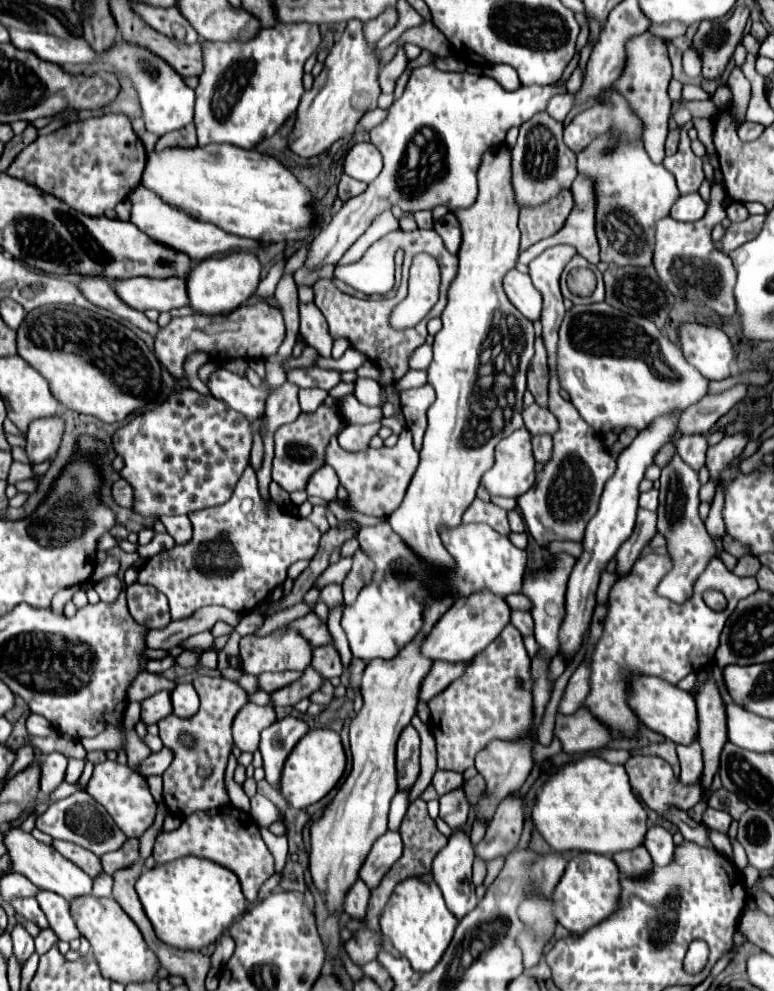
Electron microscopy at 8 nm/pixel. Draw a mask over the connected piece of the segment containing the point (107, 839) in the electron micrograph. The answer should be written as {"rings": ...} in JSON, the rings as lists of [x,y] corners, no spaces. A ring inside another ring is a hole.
{"rings":[[[75,792],[67,798],[51,804],[47,808],[47,812],[39,816],[37,828],[53,838],[79,844],[79,846],[91,850],[95,856],[103,856],[107,852],[119,850],[129,840],[121,832],[121,828],[117,828],[117,824],[113,824],[113,818],[87,792]]]}

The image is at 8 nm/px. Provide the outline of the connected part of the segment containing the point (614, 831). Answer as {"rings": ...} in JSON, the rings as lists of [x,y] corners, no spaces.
{"rings":[[[585,756],[575,764],[567,764],[557,770],[537,794],[537,802],[533,808],[533,822],[539,834],[547,840],[547,844],[561,854],[567,852],[595,852],[613,856],[623,850],[633,850],[643,846],[645,832],[649,830],[647,824],[647,810],[641,800],[631,792],[629,778],[625,766],[609,764],[597,756]]]}

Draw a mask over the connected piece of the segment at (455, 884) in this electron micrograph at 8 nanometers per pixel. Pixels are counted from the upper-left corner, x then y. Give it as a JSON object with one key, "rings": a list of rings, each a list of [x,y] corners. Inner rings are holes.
{"rings":[[[476,819],[469,834],[463,832],[463,830],[455,830],[449,836],[447,846],[443,850],[439,850],[439,854],[433,860],[433,870],[431,870],[433,878],[435,878],[437,886],[441,888],[441,892],[443,892],[447,908],[455,914],[457,920],[461,920],[465,914],[469,914],[477,906],[477,898],[475,898],[475,892],[473,892],[473,888],[471,887],[471,877],[472,883],[475,886],[481,885],[485,879],[487,868],[484,861],[478,856],[475,857],[474,847],[471,846],[471,843],[474,846],[478,844],[484,838],[486,829],[486,824]],[[469,836],[471,842],[469,842]]]}

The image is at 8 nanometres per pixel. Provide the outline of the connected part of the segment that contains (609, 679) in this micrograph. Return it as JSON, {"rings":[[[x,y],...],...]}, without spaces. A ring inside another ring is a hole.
{"rings":[[[649,554],[635,562],[629,576],[617,580],[609,594],[609,614],[605,620],[605,632],[591,654],[591,694],[585,704],[599,720],[609,724],[615,734],[633,736],[637,730],[637,716],[627,706],[625,674],[649,674],[677,684],[683,676],[699,672],[713,664],[715,650],[719,646],[719,634],[735,610],[741,598],[757,592],[755,578],[739,578],[725,568],[719,558],[713,558],[705,572],[695,582],[695,592],[685,604],[673,604],[671,600],[655,592],[659,580],[671,568],[669,556]],[[705,590],[719,590],[727,598],[727,608],[715,612],[709,608],[701,594]]]}

